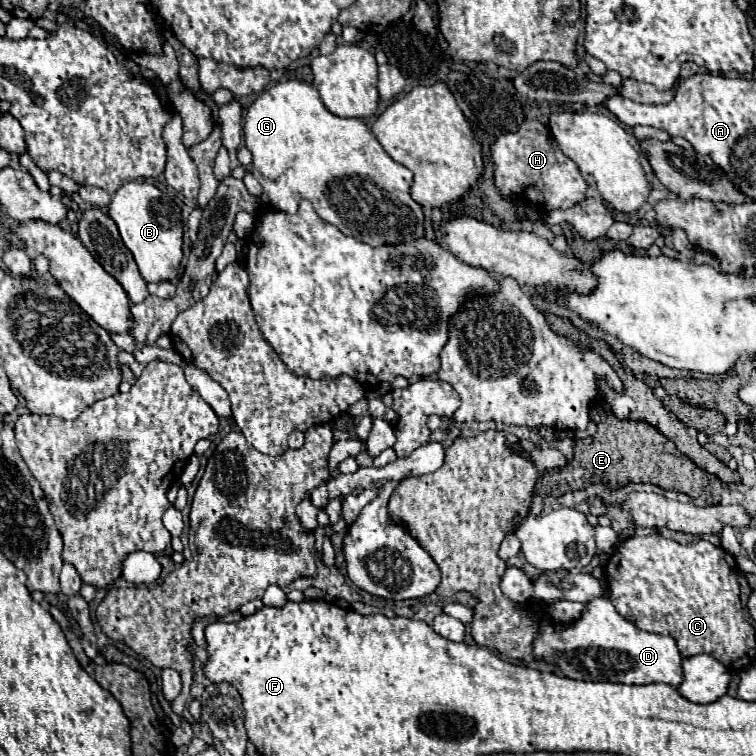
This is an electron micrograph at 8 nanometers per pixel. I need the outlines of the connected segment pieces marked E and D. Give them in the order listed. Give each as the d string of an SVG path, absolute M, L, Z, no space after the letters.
M608 414L600 420L594 436L574 442L572 468L564 470L562 474L572 490L584 490L590 484L604 484L610 488L610 492L614 492L630 482L646 482L664 490L684 492L692 498L698 498L710 480L702 468L680 454L666 436L656 432L656 428L644 422L616 420L614 414Z
M608 598L592 600L580 620L556 632L542 626L542 636L534 644L534 654L558 668L558 674L572 680L592 682L620 682L620 684L656 684L664 682L680 686L684 680L682 654L672 636L650 634L636 628L620 616Z

